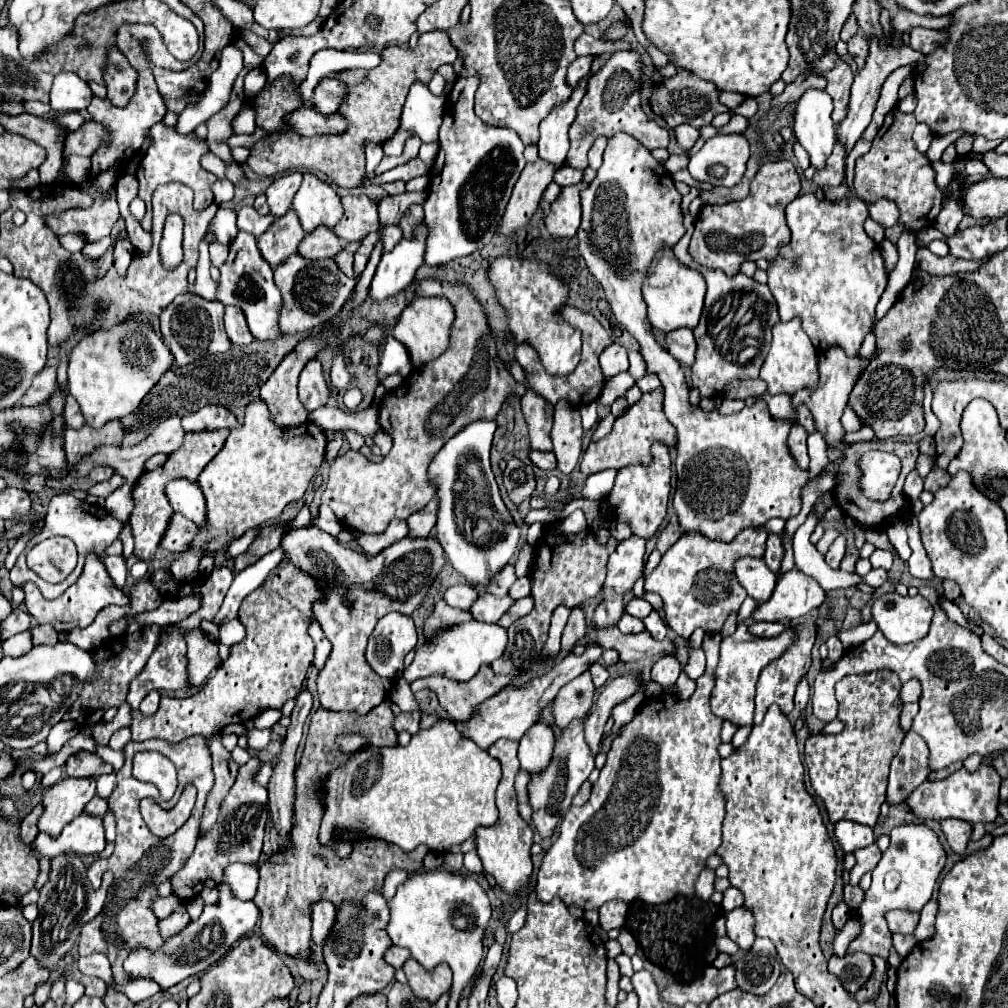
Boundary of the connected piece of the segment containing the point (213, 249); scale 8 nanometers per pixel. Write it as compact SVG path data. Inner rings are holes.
M212 242L210 244L210 262L214 266L222 266L224 260L226 260L226 256L228 256L228 246L218 244L218 242Z

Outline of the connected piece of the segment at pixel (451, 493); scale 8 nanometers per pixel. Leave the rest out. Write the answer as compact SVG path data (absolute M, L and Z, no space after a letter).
M476 420L464 426L464 430L456 432L442 450L432 458L428 466L428 480L436 488L438 500L438 520L434 526L434 536L442 544L444 554L454 570L458 570L470 584L488 584L490 576L496 574L502 566L508 564L516 546L520 542L520 528L514 524L508 508L504 506L492 468L490 468L490 444L496 432L496 420Z

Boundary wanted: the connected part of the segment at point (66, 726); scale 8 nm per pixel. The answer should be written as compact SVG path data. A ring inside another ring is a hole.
M58 722L52 730L50 730L50 734L48 734L48 738L46 738L46 744L48 744L48 756L52 756L52 754L56 754L58 750L60 750L60 744L64 742L64 740L70 740L72 736L76 736L78 734L78 728L72 724L72 722Z

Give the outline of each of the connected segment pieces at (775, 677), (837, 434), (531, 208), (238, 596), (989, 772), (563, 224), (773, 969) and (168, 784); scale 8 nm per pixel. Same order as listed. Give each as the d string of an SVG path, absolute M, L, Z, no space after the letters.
M802 618L798 624L794 624L796 630L800 630L800 638L796 638L796 642L792 642L792 646L776 660L776 662L770 662L768 668L764 668L760 672L760 678L758 678L758 684L756 684L756 712L754 712L754 724L760 724L766 710L772 706L772 704L778 704L780 710L784 714L790 714L792 708L794 708L794 692L796 692L796 684L800 682L800 678L808 672L810 668L810 650L814 646L814 640L816 640L816 622L814 620L808 620L808 618Z
M832 346L820 354L820 382L816 384L816 390L798 390L794 394L794 398L792 398L794 406L806 404L810 408L816 428L818 428L818 432L824 434L828 446L840 446L840 442L842 442L840 438L844 434L844 430L840 426L840 416L846 408L848 394L850 394L854 382L858 380L858 376L862 374L862 370L868 366L868 362L876 358L876 354L878 352L872 352L866 360L862 356L848 358L848 354L844 354L844 350L840 350L840 346Z
M540 158L536 162L526 164L526 168L522 170L512 190L512 198L506 206L506 212L500 224L502 234L510 234L528 224L554 172L556 172L556 166L548 166L548 162L540 162Z
M280 546L276 550L272 550L270 554L266 554L264 558L260 558L258 562L254 562L252 566L244 568L244 572L238 572L226 598L224 604L220 606L216 618L212 620L212 624L222 626L230 620L234 620L238 616L238 608L242 604L242 600L256 590L258 586L262 586L262 580L266 580L266 576L270 574L272 568L276 568L280 562L284 560L284 550L280 550Z
M982 762L980 768L972 774L966 768L960 768L944 780L924 782L922 786L918 786L914 790L914 794L910 794L904 800L904 804L920 820L958 818L958 820L966 820L970 824L976 824L976 822L990 824L998 816L998 810L996 810L998 808L998 788L1000 788L1000 776L988 762Z
M580 182L580 184L574 184L574 186L566 186L562 188L560 196L550 204L550 212L546 214L544 222L546 222L546 230L552 234L552 236L558 236L558 238L572 238L580 226L580 192L586 188L588 184L586 182Z
M756 938L752 950L736 960L734 966L738 988L750 994L766 994L780 976L780 962L768 938Z
M155 751L138 752L133 759L133 776L142 782L152 782L161 797L169 801L177 788L177 772L174 764Z

